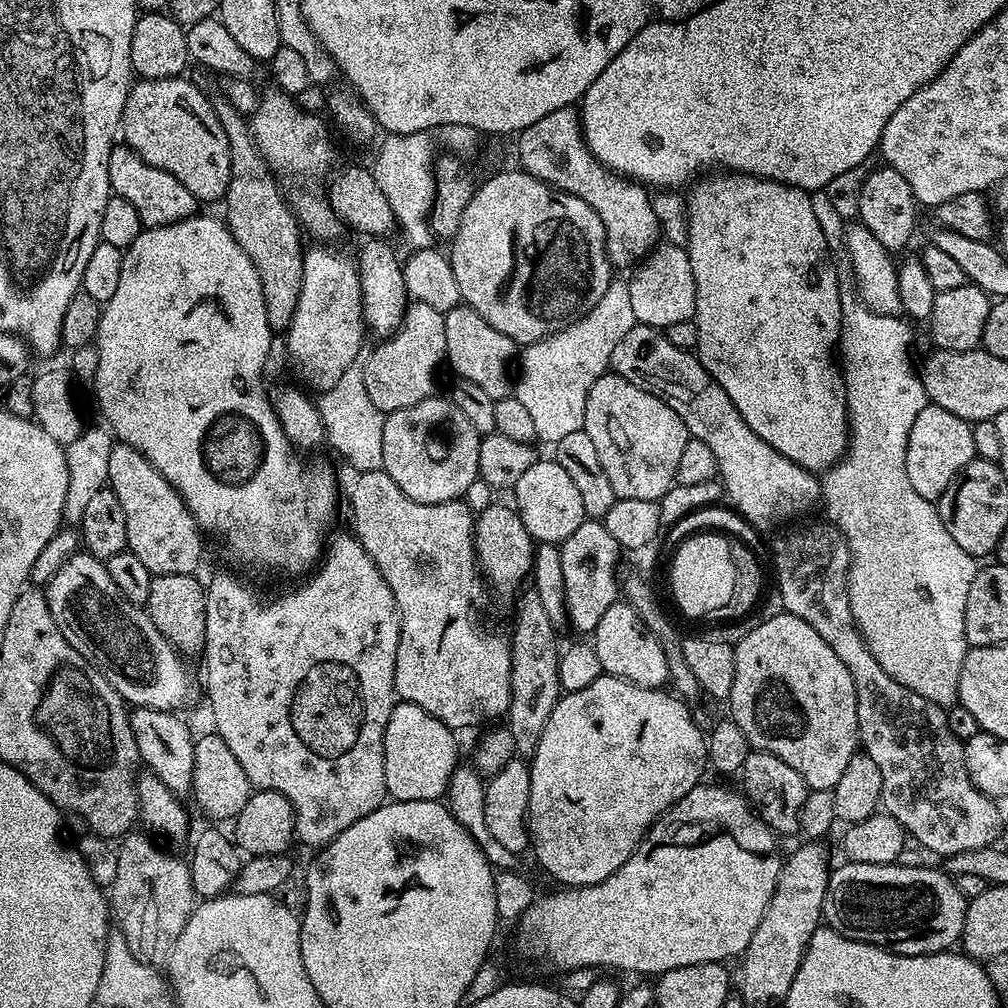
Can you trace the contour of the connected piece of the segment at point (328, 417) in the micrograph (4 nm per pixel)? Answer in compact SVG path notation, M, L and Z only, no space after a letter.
M353 366L338 378L338 386L330 386L328 392L319 393L316 408L324 423L324 435L327 443L357 473L379 472L384 467L382 462L382 430L385 413L370 402L370 394L366 394L363 367Z

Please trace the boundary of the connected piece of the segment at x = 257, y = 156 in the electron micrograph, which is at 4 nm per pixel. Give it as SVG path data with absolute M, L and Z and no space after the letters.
M222 94L211 97L214 114L226 130L230 142L230 186L222 204L228 209L222 213L234 242L246 250L258 278L262 282L262 298L266 298L266 318L273 333L283 333L292 324L294 310L298 310L298 294L302 294L302 266L305 251L300 248L302 229L286 196L280 193L277 177L270 171L252 137L249 117L242 115Z

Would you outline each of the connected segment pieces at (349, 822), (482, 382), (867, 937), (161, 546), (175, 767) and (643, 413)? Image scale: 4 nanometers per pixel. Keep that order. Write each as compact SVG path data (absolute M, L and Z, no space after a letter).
M333 535L327 541L326 551L318 567L307 577L309 580L305 584L298 585L293 592L284 592L273 600L263 600L250 585L243 584L238 577L231 576L228 572L220 572L212 581L207 581L204 593L206 638L202 659L204 659L204 680L208 683L208 700L212 703L212 720L216 723L213 724L214 730L222 738L222 742L230 746L242 770L246 770L246 778L251 782L253 789L275 790L288 799L296 815L295 835L299 843L301 840L302 843L309 844L312 850L323 848L325 844L338 838L338 834L342 834L346 826L354 826L358 818L366 818L366 814L378 810L388 796L384 773L384 731L386 722L390 722L392 708L398 703L394 686L394 662L398 654L400 615L394 602L394 594L390 594L390 586L386 586L386 578L382 578L378 566L374 566L370 554L366 554L366 550L357 542L355 535L347 535L336 537Z
M461 302L444 313L446 322L446 364L456 371L459 379L474 382L492 400L501 400L514 392L514 361L518 356L515 340L506 338L506 334L494 330L478 310Z
M844 862L840 869L833 871L828 878L824 895L823 923L840 932L847 940L861 940L867 944L877 944L899 956L925 956L931 952L947 952L952 944L964 935L964 919L968 909L968 900L982 894L988 883L974 874L962 874L953 877L947 871L939 872L929 866L905 866L894 864L854 864Z
M113 443L110 450L109 476L107 487L118 494L118 503L122 506L122 515L126 517L126 538L128 539L127 551L134 554L134 558L140 559L142 566L150 570L153 576L165 576L166 574L193 575L200 564L200 555L204 552L204 544L200 525L197 524L194 514L186 506L176 489L166 478L150 466L150 462L134 446L129 444Z
M133 707L128 721L134 730L134 742L138 742L138 752L143 767L151 775L166 782L166 786L171 792L184 798L192 791L194 732L191 732L178 717L176 712Z
M606 374L590 386L583 432L590 434L617 500L642 498L659 502L676 483L678 461L690 435L682 420L654 393L617 374Z

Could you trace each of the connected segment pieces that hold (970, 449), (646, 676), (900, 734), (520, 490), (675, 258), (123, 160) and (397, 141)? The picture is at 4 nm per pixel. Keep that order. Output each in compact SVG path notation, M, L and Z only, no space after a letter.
M931 402L918 410L918 418L914 418L914 426L910 426L906 442L906 475L916 493L922 494L922 498L927 500L939 501L946 486L954 482L954 474L958 474L962 466L974 459L977 459L977 454L969 421L958 418L958 414L950 414L950 410L942 410L942 406Z
M617 602L598 618L598 626L595 632L591 633L590 643L596 649L598 661L603 671L609 676L617 676L619 680L628 680L631 684L637 684L643 688L663 689L669 683L668 667L666 666L666 654L662 654L662 646L650 634L648 627L640 621L638 614L626 602Z
M830 522L824 524L808 524L805 528L796 528L793 532L788 532L785 536L780 536L776 541L770 544L770 561L776 567L776 582L774 588L781 592L782 602L784 603L784 611L794 614L798 618L802 618L802 622L814 626L814 630L818 630L820 637L830 645L830 650L834 650L834 654L838 654L842 666L846 666L846 670L850 670L850 678L854 678L854 694L858 702L858 730L860 731L860 743L863 751L870 757L874 758L874 762L878 765L878 770L882 770L882 794L880 795L880 803L883 811L889 816L894 817L900 825L904 827L905 833L909 837L912 836L917 840L919 847L925 853L937 852L941 858L947 858L954 854L962 854L966 850L978 850L979 848L987 848L997 843L996 835L1000 832L1000 812L996 809L997 801L993 797L982 794L972 786L968 771L964 765L964 746L962 741L954 738L954 734L950 734L950 726L946 726L946 711L938 707L934 702L930 702L926 698L922 698L922 694L918 694L914 690L910 690L906 686L902 686L902 682L898 682L894 678L890 678L890 674L886 674L886 670L882 670L882 666L878 666L878 662L874 658L874 654L870 654L870 650L866 646L866 642L862 638L862 634L857 630L855 624L852 623L852 611L850 610L850 602L848 601L848 543L843 534L836 529Z
M554 458L537 459L536 464L530 466L530 470L522 474L522 478L518 478L514 495L516 495L515 510L522 518L533 541L561 545L586 519L582 497L578 494L574 481L570 478L570 474L566 474L566 470L562 470L562 466L558 466Z
M667 242L656 245L631 271L627 279L630 290L630 308L637 323L659 330L667 330L678 322L692 320L696 312L696 287L690 268L688 251Z
M127 146L113 147L108 155L108 173L112 195L126 198L134 210L138 210L138 218L144 228L157 228L185 220L188 216L195 216L198 212L198 201L174 174L166 170L158 170L137 155Z
M433 133L388 134L383 138L385 140L376 152L376 161L370 164L371 174L378 182L378 190L386 194L386 202L390 202L390 210L394 210L397 225L423 225L431 213L432 199L436 197L434 161L438 151L432 141Z

